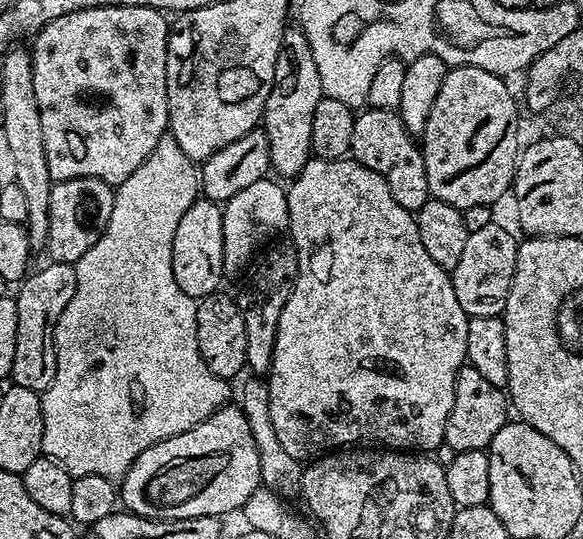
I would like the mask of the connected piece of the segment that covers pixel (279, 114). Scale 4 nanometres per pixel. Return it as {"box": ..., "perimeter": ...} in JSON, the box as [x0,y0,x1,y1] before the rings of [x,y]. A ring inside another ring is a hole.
{"box":[261,24,323,179],"perimeter":[[[298,24],[288,25],[283,32],[281,48],[277,52],[273,88],[269,92],[269,100],[265,100],[261,119],[261,128],[269,140],[271,170],[279,173],[280,179],[294,179],[301,168],[305,168],[305,164],[311,161],[313,111],[323,98],[321,72],[317,72],[313,48],[309,48],[309,40],[305,40],[305,32]]]}

